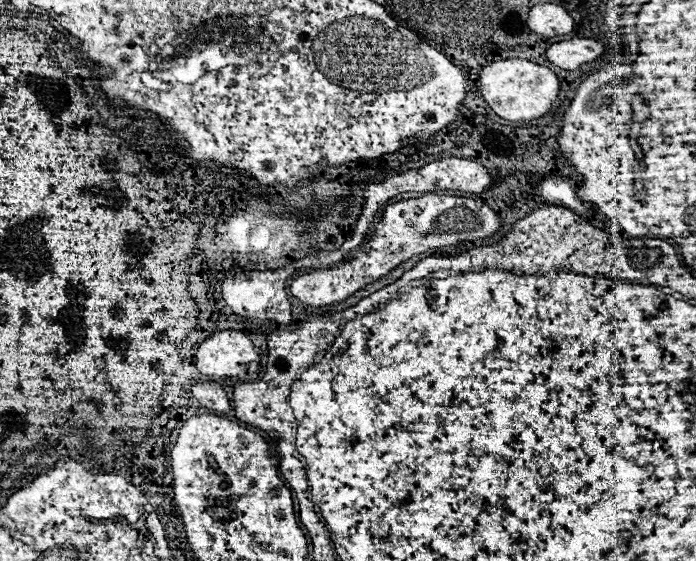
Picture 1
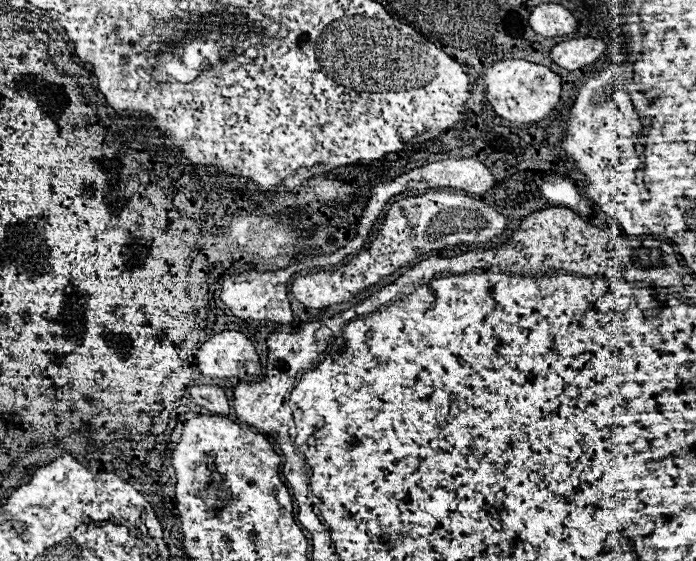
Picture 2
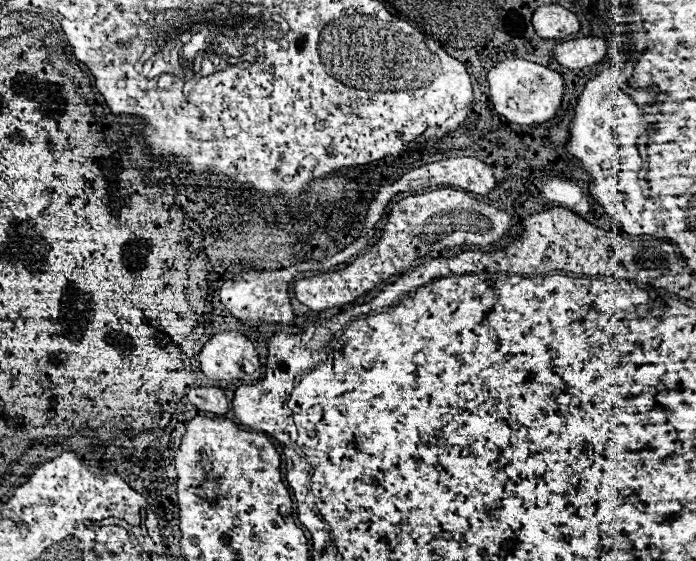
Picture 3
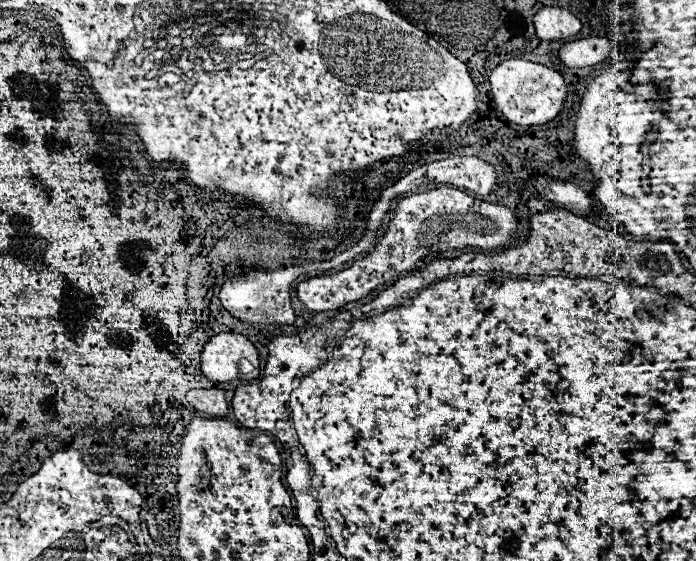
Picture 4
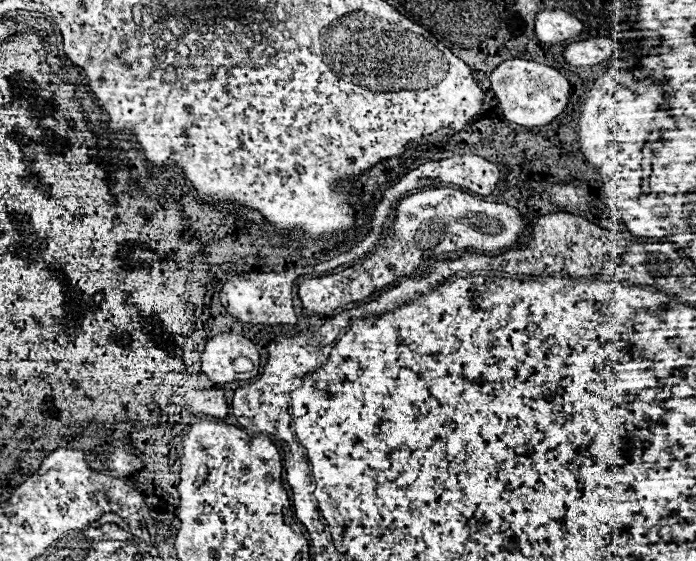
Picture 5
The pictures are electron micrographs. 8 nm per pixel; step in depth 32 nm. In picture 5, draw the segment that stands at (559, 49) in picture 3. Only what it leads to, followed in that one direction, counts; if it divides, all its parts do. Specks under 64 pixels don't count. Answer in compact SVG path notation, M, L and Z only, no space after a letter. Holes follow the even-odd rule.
M588 38L580 42L566 44L562 50L562 58L570 66L594 66L606 62L616 50L616 42L610 38Z

